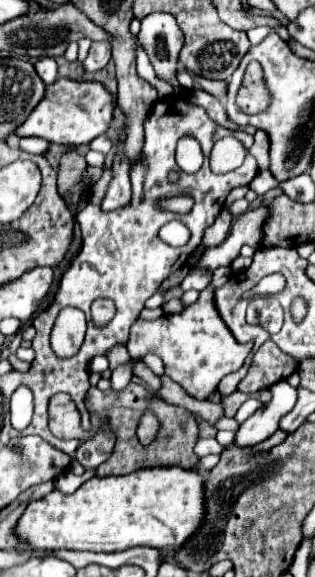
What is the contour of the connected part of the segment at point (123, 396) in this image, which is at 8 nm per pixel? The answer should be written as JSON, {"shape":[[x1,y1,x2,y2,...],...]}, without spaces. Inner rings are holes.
{"shape":[[129,382,123,390,105,390,101,392,99,388,89,388,87,396,85,396,85,404,91,412,91,432,83,432,81,440,91,438,97,428,105,422,109,422,115,432,117,432,117,446,115,452,111,454,111,458,107,462,103,462,97,468,99,476,119,476,119,474,129,474,135,472,139,468,151,468,151,466,181,466,181,468,191,468,195,466,195,462,199,460,193,452,193,444,199,438,199,428,197,422,193,420,193,414,187,412,185,408,167,404,165,400,161,400,155,392,151,392,149,388,145,388,143,384,135,384],[145,410,153,410,153,414,159,420,159,432,155,436,155,440,149,446,143,446,137,440,137,424,139,418]]}

